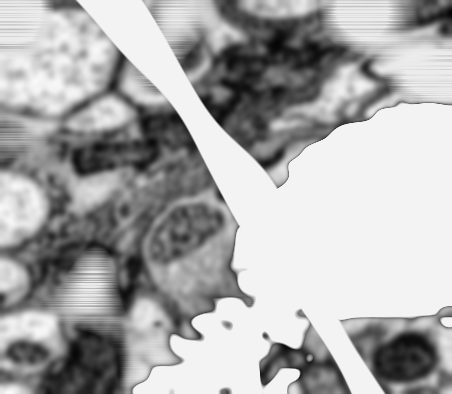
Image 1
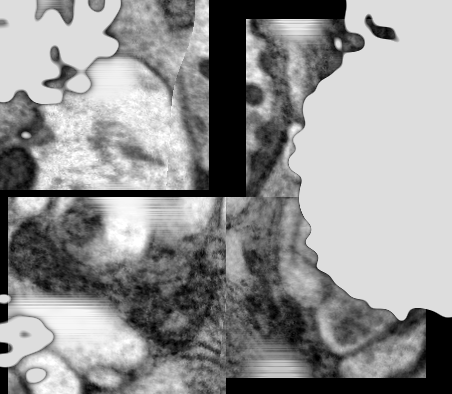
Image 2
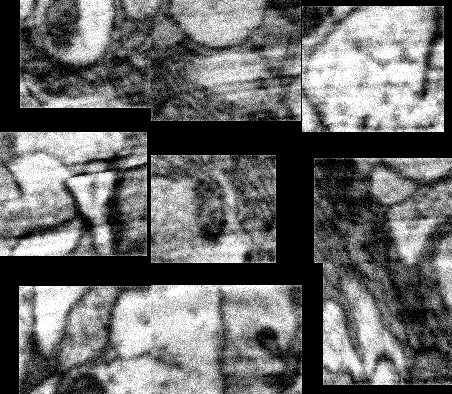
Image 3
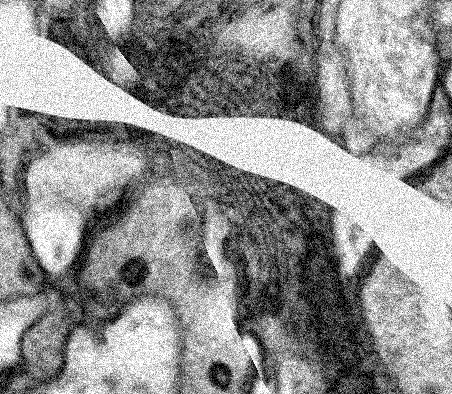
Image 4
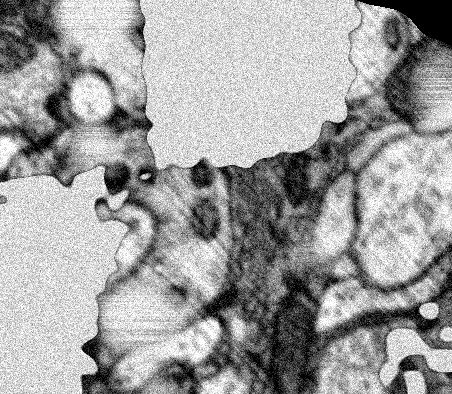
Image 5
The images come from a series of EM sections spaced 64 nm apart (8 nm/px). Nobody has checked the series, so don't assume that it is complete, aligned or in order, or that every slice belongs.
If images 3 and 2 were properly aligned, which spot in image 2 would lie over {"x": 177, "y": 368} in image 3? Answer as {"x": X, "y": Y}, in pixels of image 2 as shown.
{"x": 142, "y": 156}

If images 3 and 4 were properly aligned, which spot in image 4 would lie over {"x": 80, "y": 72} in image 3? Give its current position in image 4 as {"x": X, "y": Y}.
{"x": 111, "y": 74}

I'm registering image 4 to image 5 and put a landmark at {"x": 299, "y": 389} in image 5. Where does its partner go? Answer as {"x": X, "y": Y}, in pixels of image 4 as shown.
{"x": 356, "y": 350}

